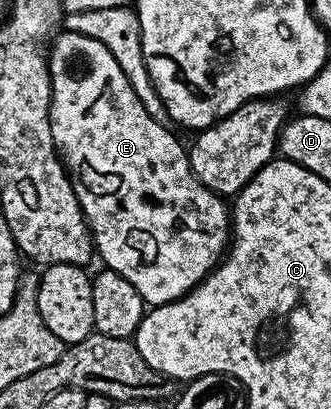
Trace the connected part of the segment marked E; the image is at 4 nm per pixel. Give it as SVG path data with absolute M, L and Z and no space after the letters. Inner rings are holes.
M61 31L54 36L51 48L47 54L49 59L49 74L53 84L53 98L49 108L49 122L51 123L51 135L53 143L57 147L58 154L63 155L63 164L73 182L73 190L77 196L77 202L81 205L81 212L85 214L85 221L89 224L89 232L93 235L93 244L98 258L102 257L104 268L114 269L127 283L139 291L146 306L156 307L165 305L169 301L178 301L186 293L190 293L197 285L201 284L219 264L219 259L224 258L231 244L231 209L226 198L220 193L212 193L191 171L189 166L189 155L186 146L180 145L172 137L170 130L155 123L151 115L144 110L143 103L131 87L127 75L120 70L119 63L115 61L114 55L99 39L91 39L87 35L79 35L68 31Z

